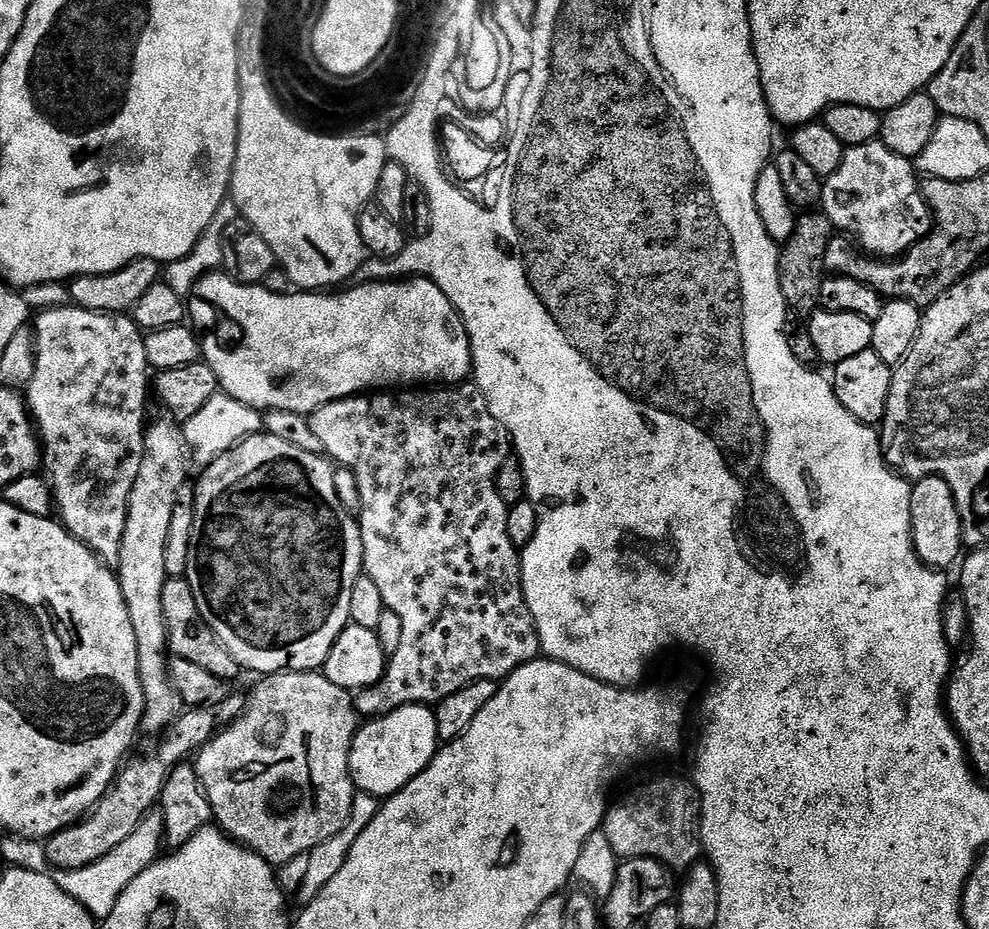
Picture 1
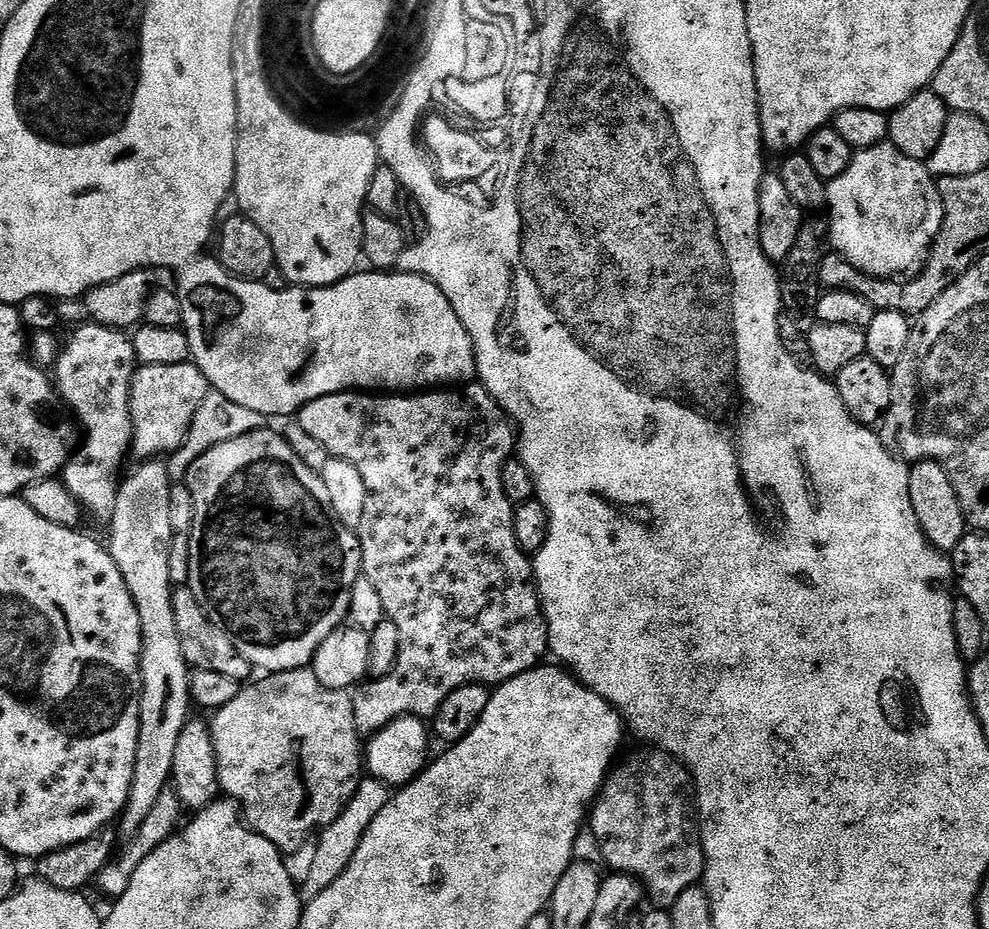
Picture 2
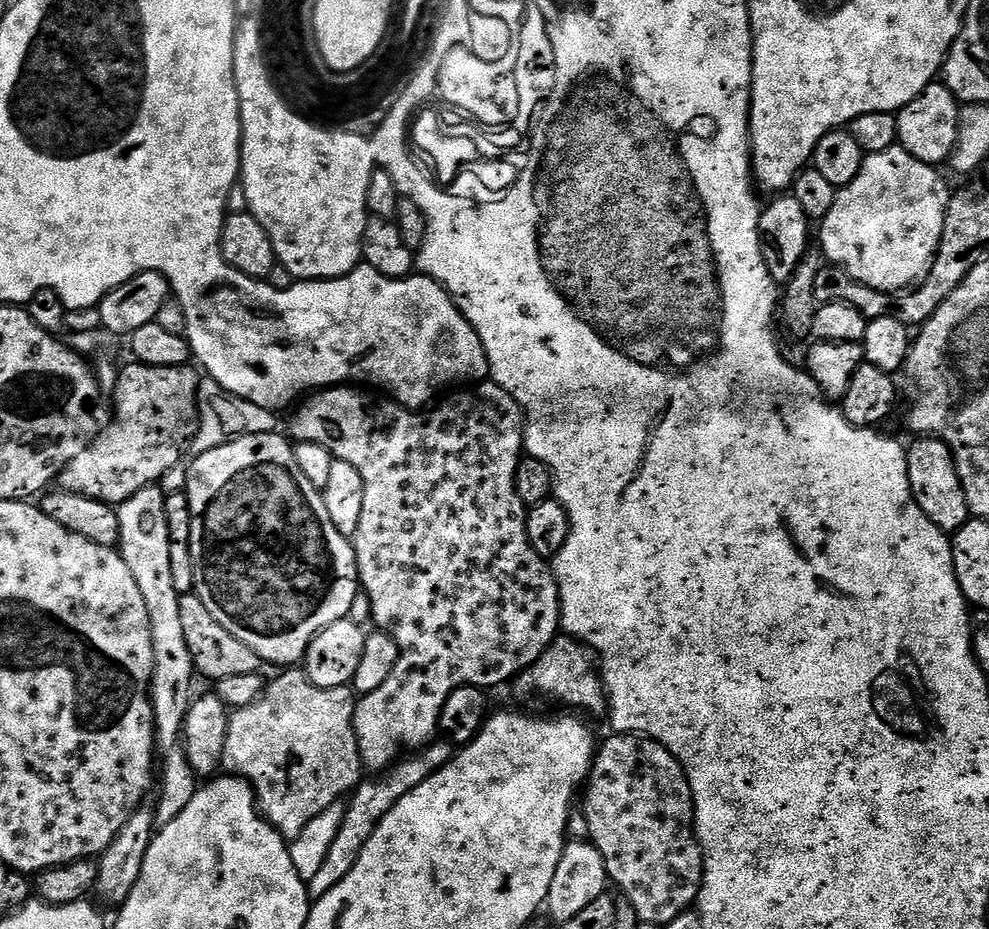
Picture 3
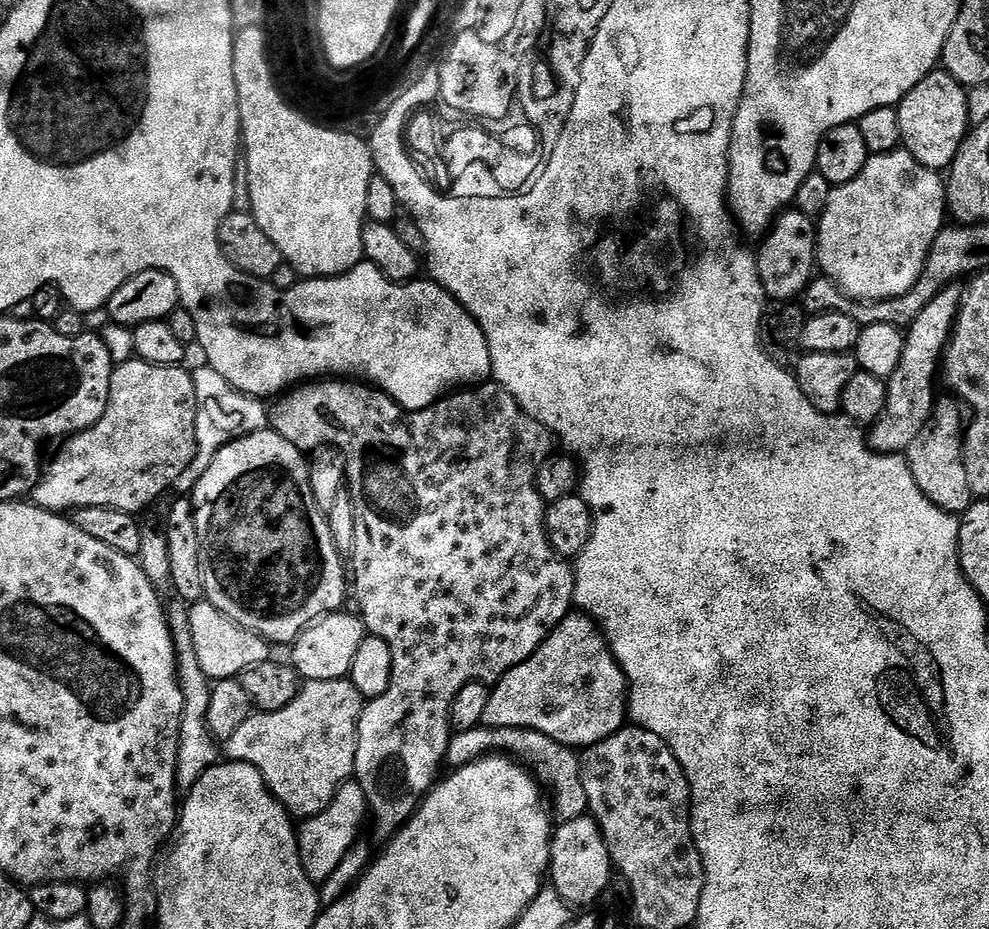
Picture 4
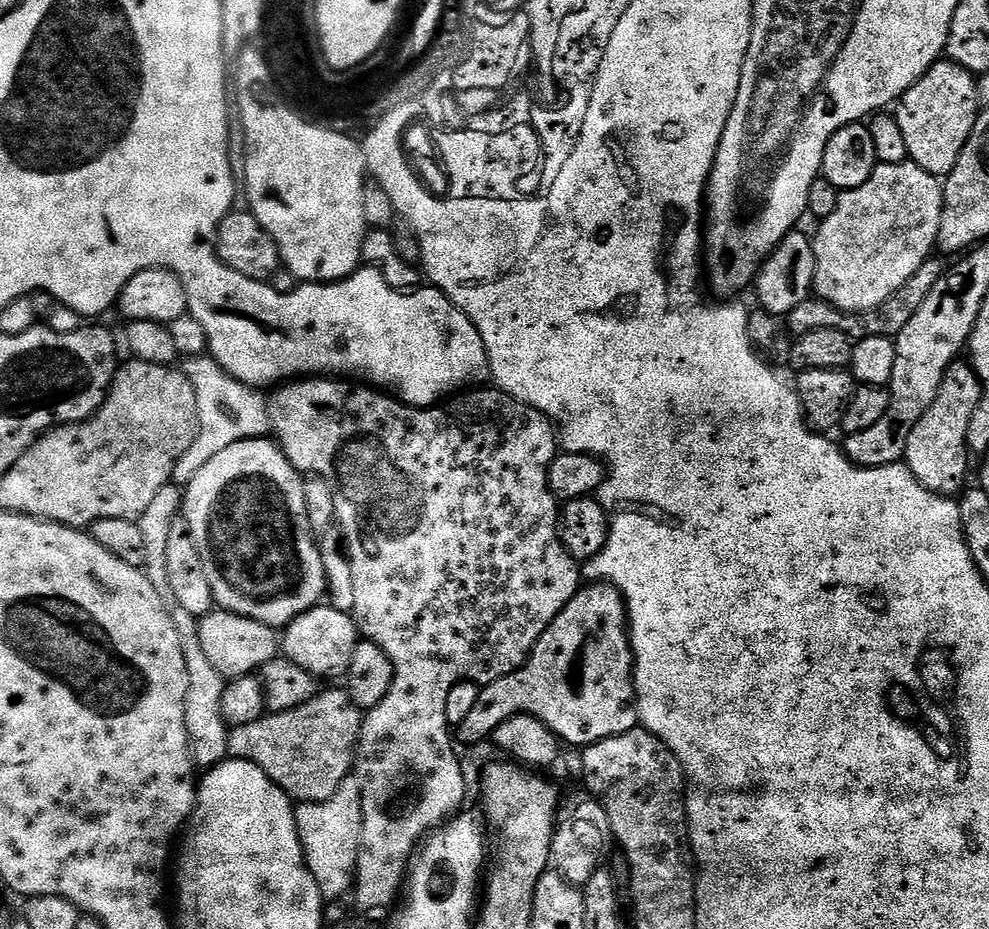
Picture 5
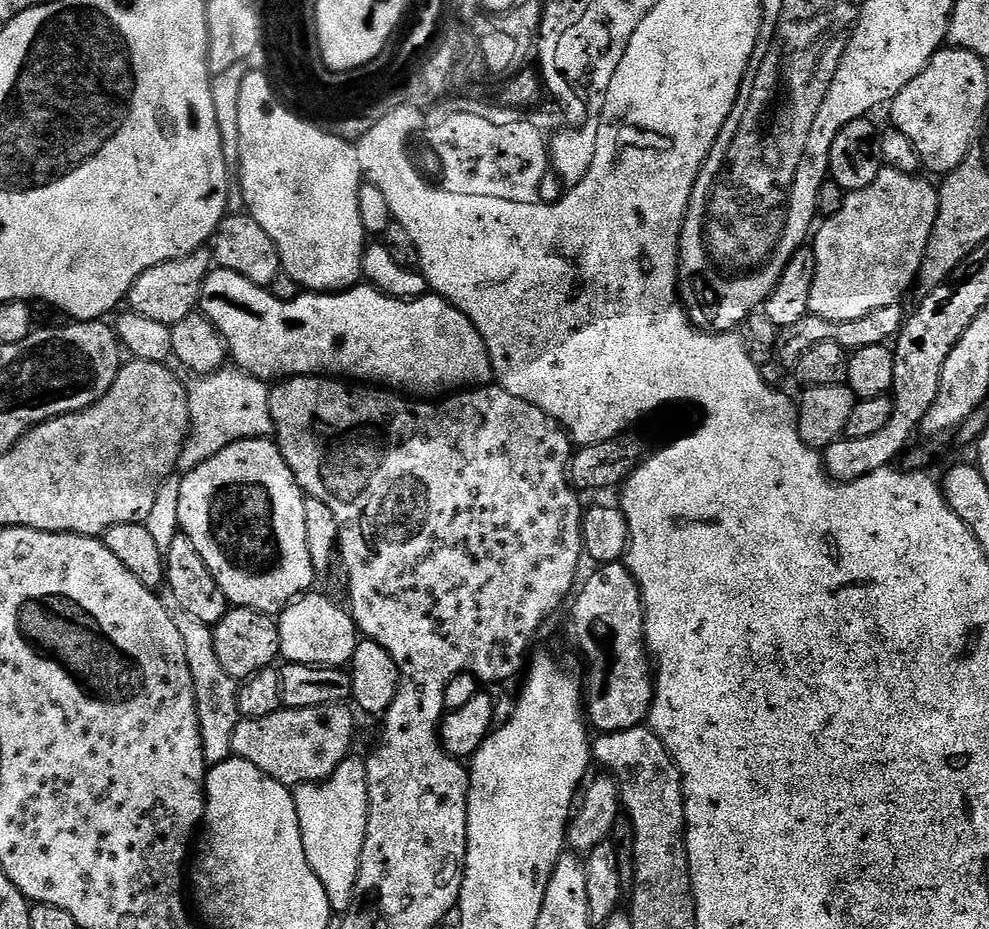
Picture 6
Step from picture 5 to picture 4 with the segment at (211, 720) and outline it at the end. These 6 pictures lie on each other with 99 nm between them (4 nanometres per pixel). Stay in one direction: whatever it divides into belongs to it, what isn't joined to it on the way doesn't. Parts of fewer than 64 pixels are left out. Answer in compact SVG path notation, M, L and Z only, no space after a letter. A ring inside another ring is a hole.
M176 598L173 604L167 605L166 617L172 631L172 642L176 646L176 670L180 678L182 690L182 714L180 715L180 737L176 751L176 787L187 790L195 786L198 778L206 774L206 770L217 763L217 741L213 740L206 726L206 710L210 708L210 694L213 681L206 674L202 674L202 666L198 666L198 657L194 654L194 642L190 638L190 622L188 621L189 605Z

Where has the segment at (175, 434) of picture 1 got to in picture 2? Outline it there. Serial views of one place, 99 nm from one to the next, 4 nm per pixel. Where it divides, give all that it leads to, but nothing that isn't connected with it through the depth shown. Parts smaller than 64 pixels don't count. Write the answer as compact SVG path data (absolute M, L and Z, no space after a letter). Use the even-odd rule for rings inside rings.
M152 458L144 464L132 477L125 479L120 485L120 493L116 499L116 505L110 517L112 529L108 532L108 540L106 539L106 547L108 553L114 558L114 562L118 566L118 570L122 570L122 578L126 578L126 586L130 590L130 594L134 598L134 606L138 606L138 618L142 622L142 654L140 655L140 729L138 730L138 758L134 762L134 778L130 786L130 794L128 795L128 805L123 810L119 817L118 825L120 824L119 835L124 838L131 838L138 830L138 826L142 826L142 822L146 822L146 814L150 814L150 809L154 807L154 802L158 802L158 794L162 794L169 787L172 779L172 767L174 766L174 749L178 747L178 734L182 734L182 730L188 725L190 713L188 708L193 707L192 702L192 687L190 687L190 669L186 658L182 654L182 642L178 642L178 626L174 623L174 608L172 602L172 593L174 585L170 578L170 554L174 530L172 530L172 515L174 509L172 506L172 485L173 477L170 475L170 468L167 463L163 464L163 459Z

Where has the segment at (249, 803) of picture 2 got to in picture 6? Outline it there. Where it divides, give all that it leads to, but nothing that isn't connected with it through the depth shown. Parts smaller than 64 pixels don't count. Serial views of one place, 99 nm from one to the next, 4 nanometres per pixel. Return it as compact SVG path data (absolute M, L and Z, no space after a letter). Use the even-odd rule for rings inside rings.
M343 703L309 708L284 708L274 714L266 714L266 718L241 718L238 726L234 726L233 757L258 766L264 776L274 778L279 784L319 784L320 781L327 780L330 774L334 774L341 762L349 759L351 752L348 751L352 748L352 735L356 732L356 724L352 721L353 709L348 707L347 703Z

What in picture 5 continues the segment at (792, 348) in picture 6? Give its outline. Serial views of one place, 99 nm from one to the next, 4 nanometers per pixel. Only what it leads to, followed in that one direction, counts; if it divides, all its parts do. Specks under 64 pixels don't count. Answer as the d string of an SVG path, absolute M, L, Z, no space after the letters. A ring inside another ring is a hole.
M936 259L925 260L922 266L918 266L914 278L910 278L910 282L906 282L906 286L902 286L897 292L890 294L890 298L886 298L886 302L865 312L847 312L838 310L830 302L819 298L806 299L800 305L794 306L794 310L790 310L790 314L786 317L787 331L789 328L792 334L803 334L815 328L837 328L845 332L854 342L862 338L878 338L879 336L895 338L907 326L910 318L914 318L914 314L918 314L918 306L922 306L922 302L926 302L926 294L930 294L930 290L934 290L938 278L944 276L946 264Z

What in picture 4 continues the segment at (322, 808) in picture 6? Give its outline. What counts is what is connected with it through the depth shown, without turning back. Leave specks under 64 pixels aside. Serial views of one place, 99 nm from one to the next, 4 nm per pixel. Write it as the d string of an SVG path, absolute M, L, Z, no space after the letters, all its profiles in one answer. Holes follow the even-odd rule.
M349 782L336 791L330 806L326 806L326 810L322 810L316 816L307 817L301 823L304 825L299 825L296 841L300 847L302 866L313 884L320 886L338 869L346 852L361 837L360 827L364 824L364 816L366 820L369 812L368 803L362 794L362 786Z

